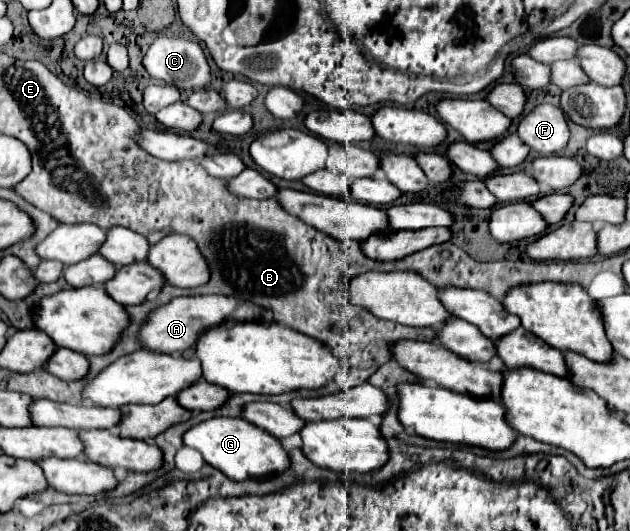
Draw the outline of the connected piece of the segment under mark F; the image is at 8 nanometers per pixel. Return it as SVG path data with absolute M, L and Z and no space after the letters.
M540 104L522 118L518 136L540 156L550 156L566 148L570 130L564 112L558 106Z

